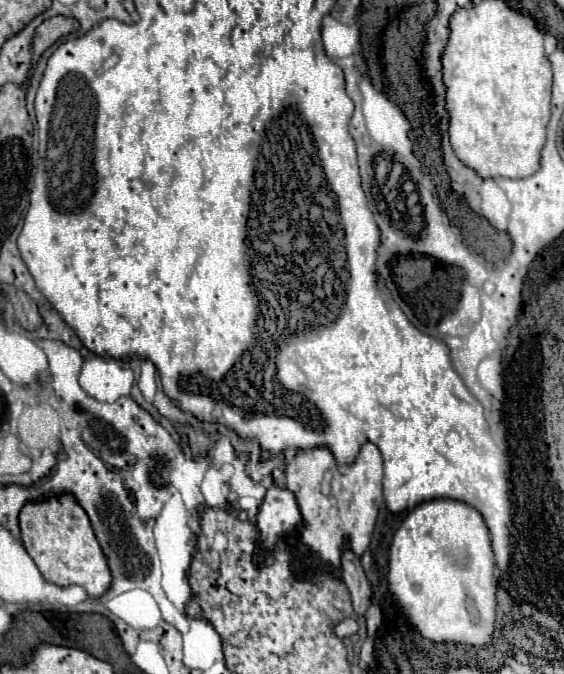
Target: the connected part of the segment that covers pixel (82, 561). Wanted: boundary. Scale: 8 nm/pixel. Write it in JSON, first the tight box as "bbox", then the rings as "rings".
{"bbox":[20,494,110,596],"rings":[[[72,494],[44,496],[42,500],[26,502],[20,512],[20,532],[26,550],[36,562],[46,582],[58,586],[80,584],[90,596],[102,596],[110,586],[110,572],[102,548],[92,532],[90,520]]]}

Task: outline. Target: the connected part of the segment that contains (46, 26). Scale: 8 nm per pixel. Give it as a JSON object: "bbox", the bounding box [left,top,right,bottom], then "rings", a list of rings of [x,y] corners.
{"bbox":[32,16,78,60],"rings":[[[52,16],[48,20],[44,20],[36,32],[34,32],[34,38],[32,38],[32,58],[38,60],[40,54],[50,48],[60,36],[66,36],[70,32],[78,30],[78,22],[74,18],[66,18],[66,16]]]}

